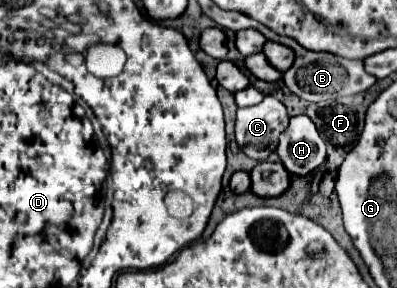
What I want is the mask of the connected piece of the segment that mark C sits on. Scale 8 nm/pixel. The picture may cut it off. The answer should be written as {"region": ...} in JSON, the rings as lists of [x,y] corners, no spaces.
{"region":[[[267,95],[261,103],[253,107],[237,109],[237,145],[247,157],[255,161],[265,161],[275,151],[277,139],[281,131],[285,131],[287,123],[289,115],[285,105],[273,95]]]}

